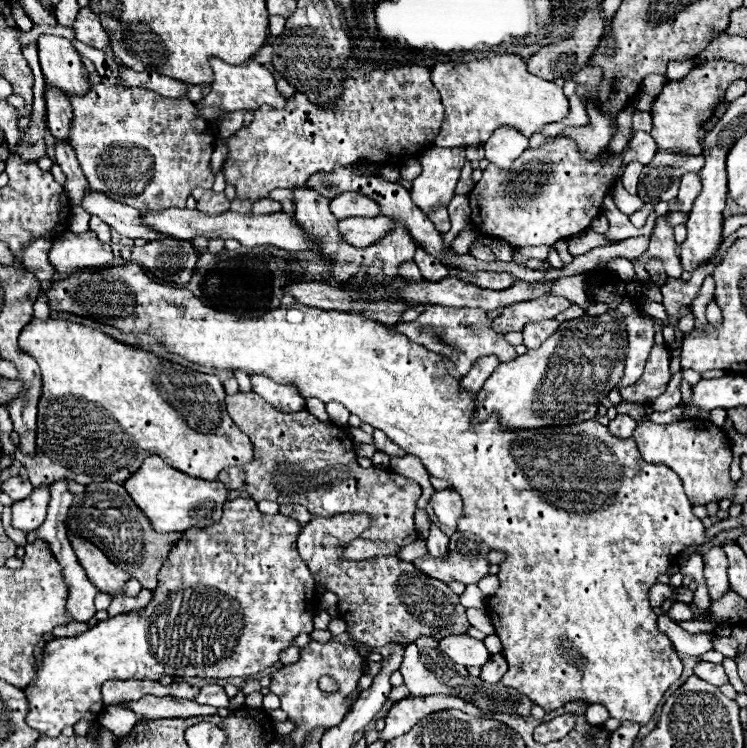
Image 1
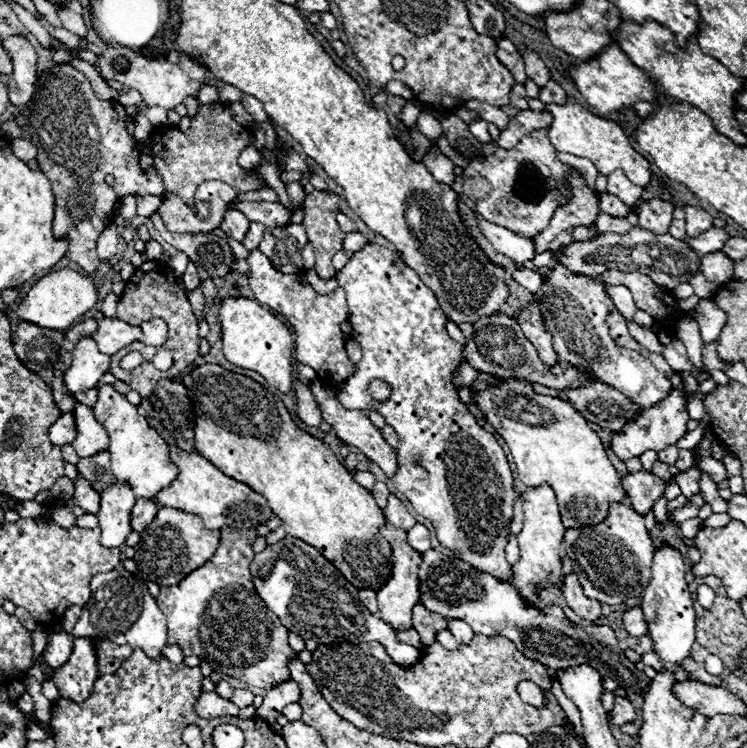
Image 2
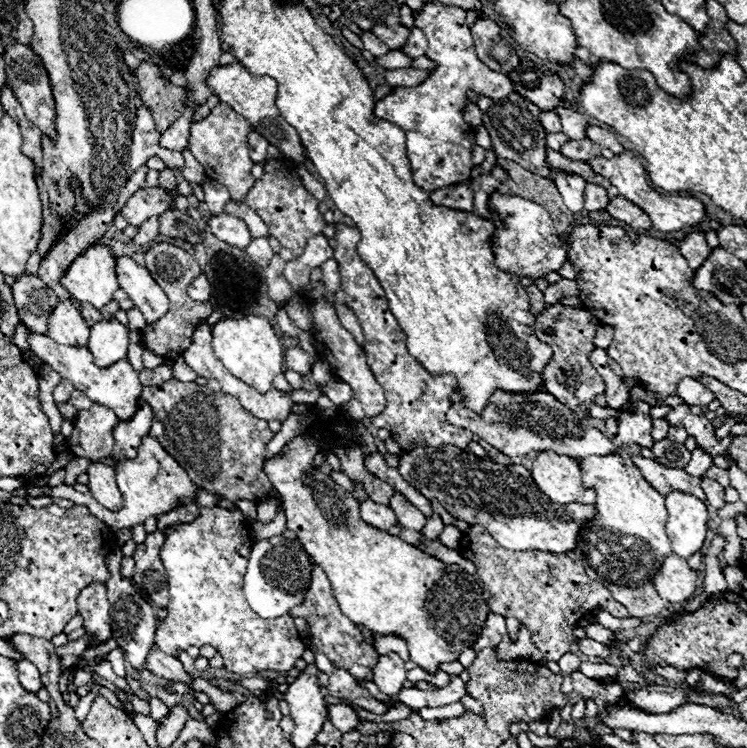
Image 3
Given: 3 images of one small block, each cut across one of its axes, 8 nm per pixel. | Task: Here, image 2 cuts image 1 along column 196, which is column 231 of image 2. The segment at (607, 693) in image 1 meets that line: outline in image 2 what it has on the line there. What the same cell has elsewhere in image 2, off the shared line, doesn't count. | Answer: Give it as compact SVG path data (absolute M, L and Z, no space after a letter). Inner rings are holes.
M226 298L220 306L222 352L234 366L254 370L280 392L292 390L292 350L294 338L286 324L282 324L270 310L248 298Z

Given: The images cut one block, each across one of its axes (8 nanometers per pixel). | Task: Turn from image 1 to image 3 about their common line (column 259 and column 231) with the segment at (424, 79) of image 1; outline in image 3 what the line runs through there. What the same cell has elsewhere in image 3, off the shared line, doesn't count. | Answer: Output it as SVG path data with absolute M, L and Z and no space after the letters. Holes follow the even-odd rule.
M218 104L202 122L196 122L190 126L188 150L204 166L206 176L210 180L218 180L220 184L224 184L232 200L236 202L242 202L248 190L254 186L254 176L252 176L254 162L250 160L248 130L250 130L250 124L240 114L232 112L232 108L228 108L226 104Z

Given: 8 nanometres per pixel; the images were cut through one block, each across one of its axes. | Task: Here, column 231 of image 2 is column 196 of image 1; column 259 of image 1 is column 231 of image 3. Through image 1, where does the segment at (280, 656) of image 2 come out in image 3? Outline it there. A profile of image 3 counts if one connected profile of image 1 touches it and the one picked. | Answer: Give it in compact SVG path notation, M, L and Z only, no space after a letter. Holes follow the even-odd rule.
M200 508L194 522L168 528L160 556L168 572L170 602L168 616L156 628L156 646L162 652L178 656L188 646L210 644L224 658L224 668L234 674L294 668L296 660L302 658L304 644L292 616L264 620L244 598L242 580L252 544L248 520L238 508Z

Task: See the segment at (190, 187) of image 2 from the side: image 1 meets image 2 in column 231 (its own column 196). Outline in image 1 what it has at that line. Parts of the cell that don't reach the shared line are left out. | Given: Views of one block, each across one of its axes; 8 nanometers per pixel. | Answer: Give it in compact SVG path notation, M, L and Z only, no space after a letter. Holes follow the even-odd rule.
M94 84L86 94L70 96L72 102L72 126L70 142L76 150L80 168L88 184L116 202L134 208L186 208L186 198L194 186L212 188L214 174L210 158L214 152L216 132L212 124L198 116L194 102L188 98L172 100L144 88L120 88Z

